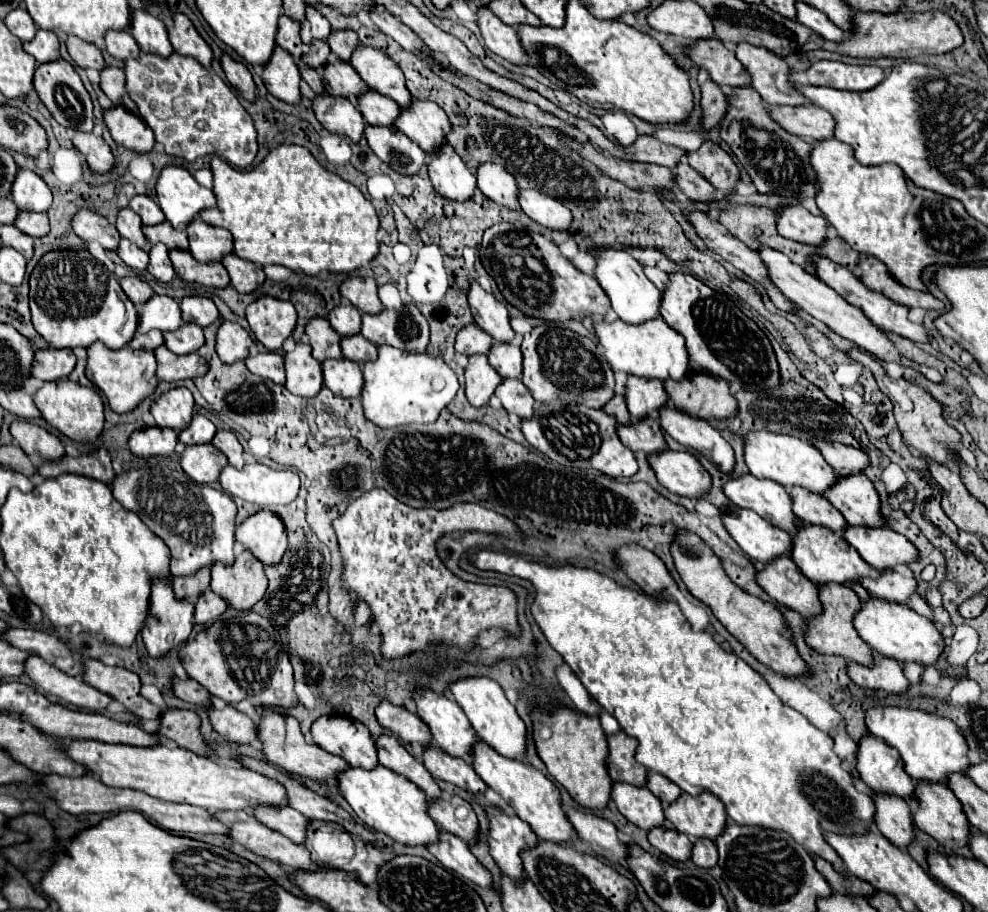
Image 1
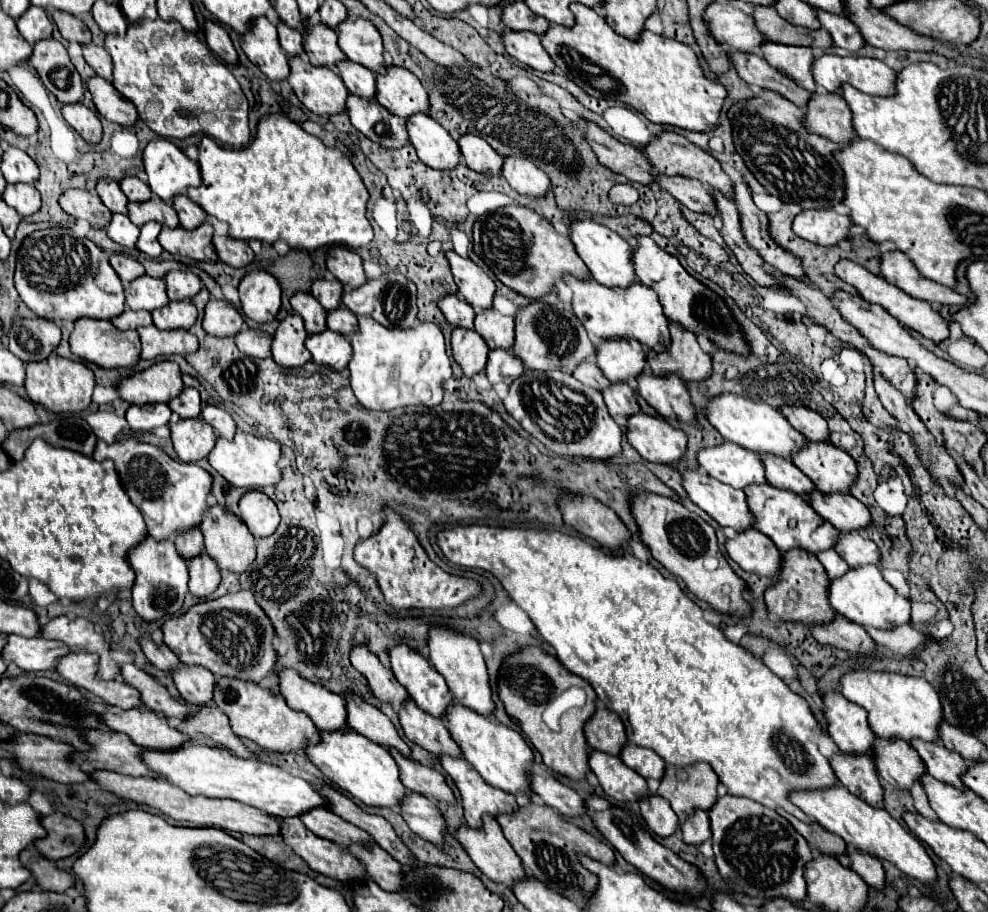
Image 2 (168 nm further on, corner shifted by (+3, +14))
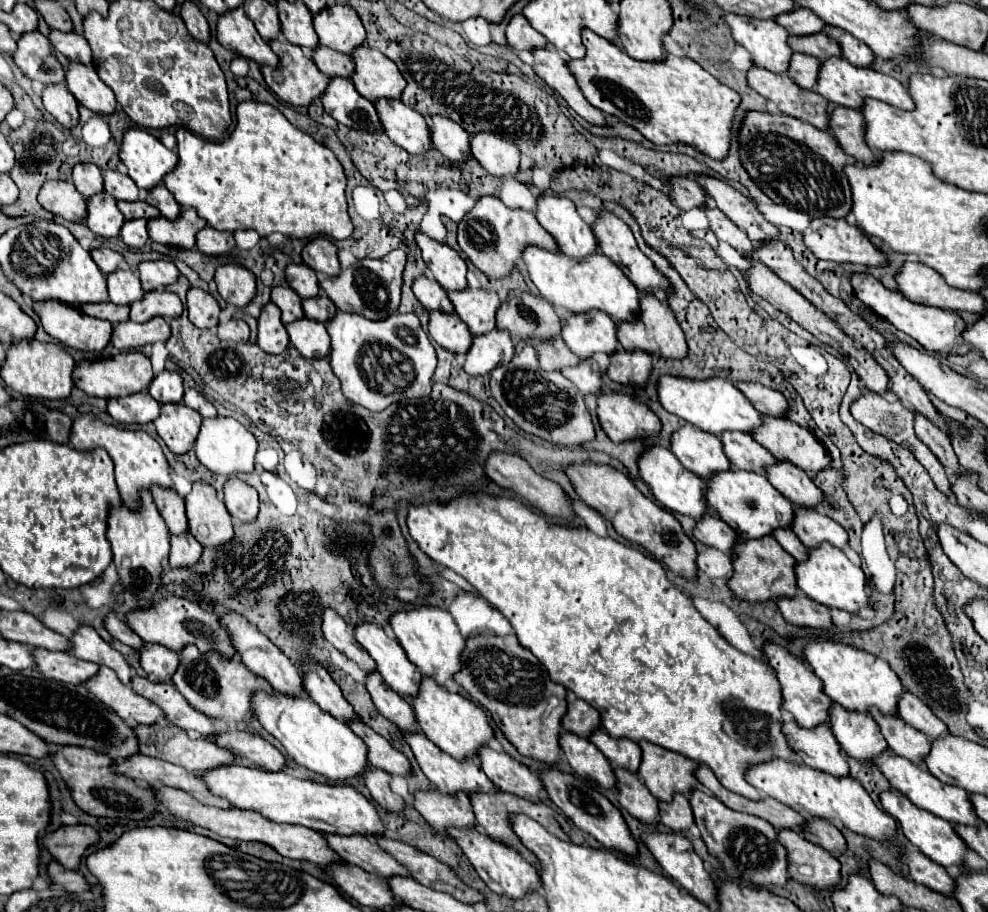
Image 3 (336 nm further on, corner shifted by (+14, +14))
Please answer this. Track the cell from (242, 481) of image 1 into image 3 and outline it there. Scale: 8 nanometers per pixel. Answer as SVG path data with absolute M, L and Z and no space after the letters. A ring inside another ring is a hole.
M217 417L217 419L205 419L199 431L199 437L195 441L195 453L197 459L215 475L237 475L237 473L251 473L255 465L255 453L257 453L257 439L253 433L249 433L237 419L231 417Z

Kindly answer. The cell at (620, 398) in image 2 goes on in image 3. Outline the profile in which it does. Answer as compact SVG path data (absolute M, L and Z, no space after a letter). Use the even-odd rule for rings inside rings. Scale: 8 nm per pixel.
M595 359L581 361L577 367L569 367L561 371L565 377L569 377L577 389L585 395L599 395L603 391L603 379L601 379L601 369Z

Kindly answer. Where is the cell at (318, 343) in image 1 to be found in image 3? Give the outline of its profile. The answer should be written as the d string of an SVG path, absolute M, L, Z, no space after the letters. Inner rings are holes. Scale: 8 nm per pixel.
M275 287L271 291L271 301L281 309L285 325L305 317L303 307L301 307L301 297L291 287Z

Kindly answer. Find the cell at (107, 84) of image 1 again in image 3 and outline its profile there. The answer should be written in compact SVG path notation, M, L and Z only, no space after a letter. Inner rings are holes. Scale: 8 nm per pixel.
M51 31L49 41L53 43L53 47L63 53L69 61L73 63L81 63L81 65L91 65L93 63L93 55L91 55L91 47L85 41L85 37L77 35L77 33L61 33L61 31Z

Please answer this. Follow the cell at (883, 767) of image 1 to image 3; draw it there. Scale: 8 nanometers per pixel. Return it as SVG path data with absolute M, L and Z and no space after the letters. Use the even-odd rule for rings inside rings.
M765 645L765 657L767 657L767 663L775 669L777 679L781 683L783 709L791 711L795 721L807 729L829 723L829 711L831 711L829 707L833 707L833 701L829 697L825 697L821 679L817 679L817 675L813 671L809 671L801 659L797 659L795 655L791 655L789 651L785 651L777 645Z

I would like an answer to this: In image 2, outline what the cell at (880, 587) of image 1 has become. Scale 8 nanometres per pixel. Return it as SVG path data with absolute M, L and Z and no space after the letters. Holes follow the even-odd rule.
M840 533L840 541L836 541L834 549L850 567L858 565L878 565L880 553L872 539L864 533Z

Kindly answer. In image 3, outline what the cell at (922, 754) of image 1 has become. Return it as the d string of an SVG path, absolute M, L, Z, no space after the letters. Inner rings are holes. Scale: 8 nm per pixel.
M833 641L809 643L805 647L805 655L813 667L813 673L823 681L825 695L829 695L835 703L839 703L847 711L867 713L869 709L877 709L883 715L899 717L897 705L907 689L903 687L897 673L893 673L889 663L885 663L861 649L853 649L849 645L839 645Z

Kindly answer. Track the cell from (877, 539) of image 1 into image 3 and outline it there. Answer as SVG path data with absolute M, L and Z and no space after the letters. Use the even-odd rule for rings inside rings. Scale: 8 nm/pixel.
M777 461L777 465L769 467L767 479L793 505L801 505L805 509L817 509L825 501L825 493L813 483L813 479L805 471L797 469L795 465L789 465L785 461Z

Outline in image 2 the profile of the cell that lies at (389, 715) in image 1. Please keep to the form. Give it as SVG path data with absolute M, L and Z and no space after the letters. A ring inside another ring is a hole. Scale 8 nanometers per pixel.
M354 645L354 649L350 649L350 661L368 679L372 693L380 701L398 707L408 699L406 689L396 681L394 673L388 667L384 667L380 659L372 651L368 651L366 645Z

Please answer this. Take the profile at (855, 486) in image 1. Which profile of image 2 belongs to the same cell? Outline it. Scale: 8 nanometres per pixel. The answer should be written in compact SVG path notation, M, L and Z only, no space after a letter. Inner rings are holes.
M808 441L808 445L792 457L792 463L808 475L822 493L848 491L858 473L854 459L830 441Z

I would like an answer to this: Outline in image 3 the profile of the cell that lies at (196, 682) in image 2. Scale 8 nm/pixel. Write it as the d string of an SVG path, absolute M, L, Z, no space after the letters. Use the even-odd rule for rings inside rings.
M145 645L145 649L141 651L141 667L147 675L155 675L161 681L171 681L177 665L179 655L161 645Z

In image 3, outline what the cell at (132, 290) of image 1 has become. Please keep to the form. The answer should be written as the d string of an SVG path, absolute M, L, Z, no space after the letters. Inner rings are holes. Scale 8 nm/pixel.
M107 247L93 249L93 251L91 251L91 257L93 257L93 261L97 263L97 267L99 267L105 275L117 271L117 269L119 269L119 263L123 261L121 253L117 253L117 251L113 251L113 249L107 249Z

